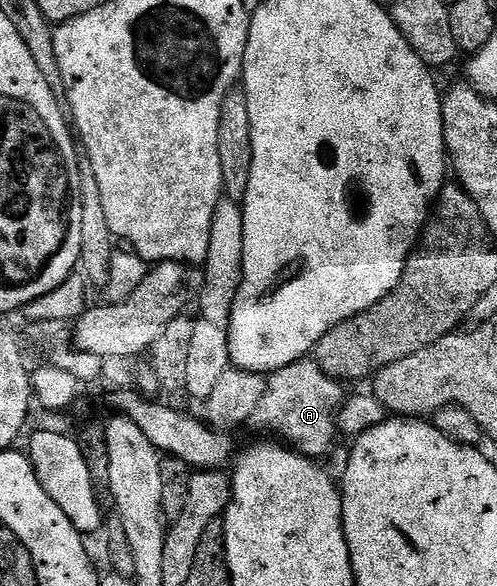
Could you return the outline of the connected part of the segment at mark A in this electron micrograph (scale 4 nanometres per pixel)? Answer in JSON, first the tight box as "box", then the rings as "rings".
{"box":[249,359,344,457],"rings":[[[313,359],[297,360],[295,364],[269,373],[266,389],[249,423],[255,424],[262,432],[275,432],[283,436],[278,438],[301,456],[325,457],[335,443],[336,421],[344,403],[342,388],[339,381],[321,372]]]}

